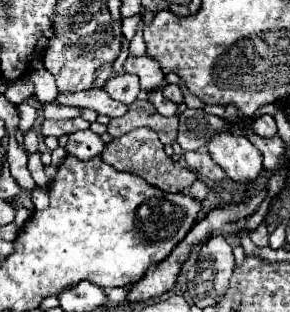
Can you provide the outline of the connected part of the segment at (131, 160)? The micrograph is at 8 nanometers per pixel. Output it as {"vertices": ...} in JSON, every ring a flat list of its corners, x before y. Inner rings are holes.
{"vertices":[[134,129,118,139,114,139,112,143,108,143,102,151,102,161,112,165,116,171,126,171,132,175,142,177,144,181,148,181,150,185,166,191,166,193,180,193,184,189,188,189,198,177,194,171,182,167,178,161,172,161,166,153,164,147,158,139,158,135,150,129]]}

